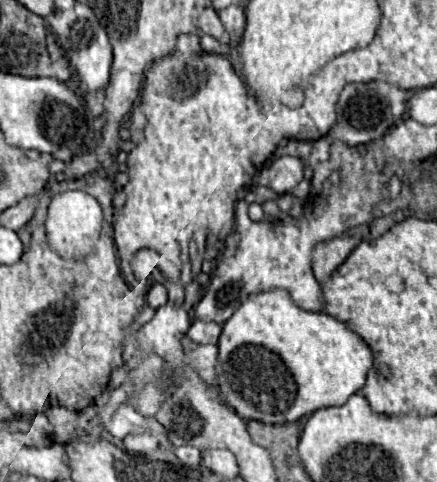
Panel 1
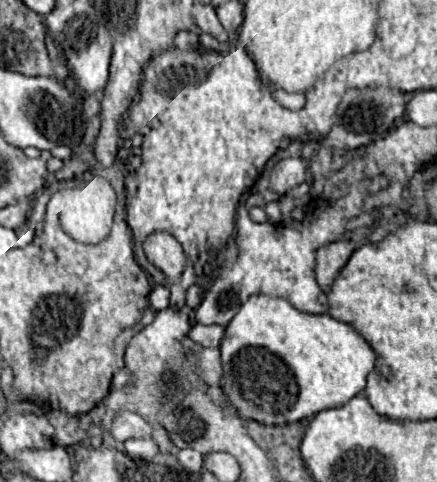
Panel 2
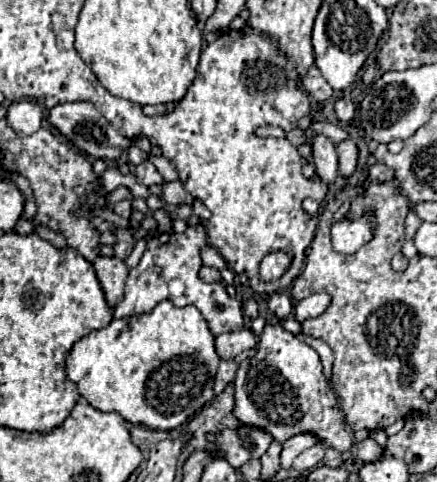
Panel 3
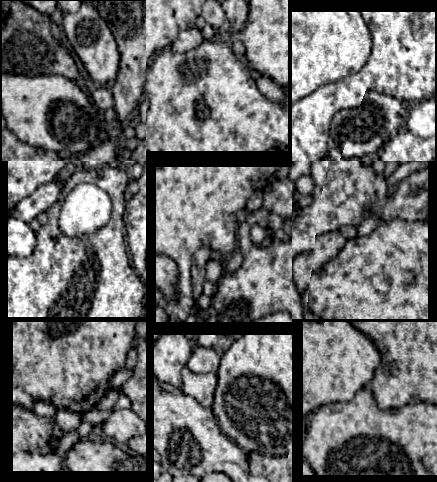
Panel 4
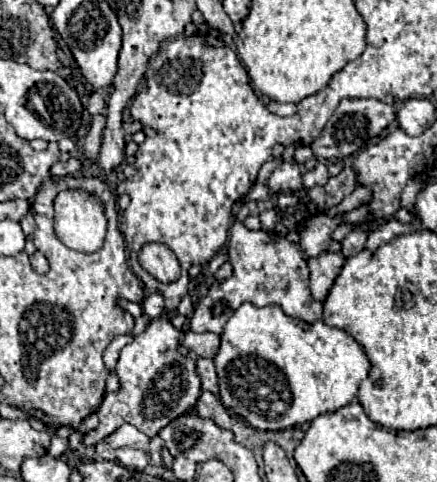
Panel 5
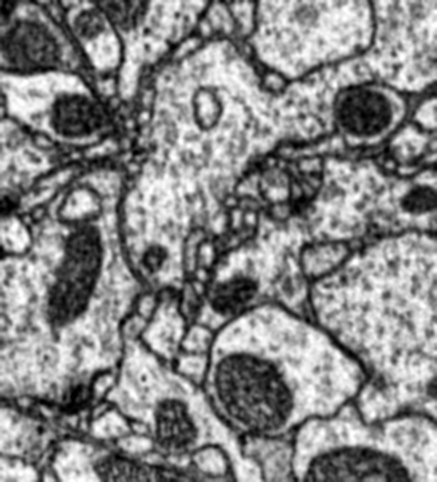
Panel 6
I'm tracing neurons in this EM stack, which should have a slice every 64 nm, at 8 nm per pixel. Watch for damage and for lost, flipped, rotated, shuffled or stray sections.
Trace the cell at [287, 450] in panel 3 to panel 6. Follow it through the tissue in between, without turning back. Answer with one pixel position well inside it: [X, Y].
[111, 426]

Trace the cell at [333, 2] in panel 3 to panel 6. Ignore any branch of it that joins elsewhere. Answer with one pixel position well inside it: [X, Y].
[99, 41]

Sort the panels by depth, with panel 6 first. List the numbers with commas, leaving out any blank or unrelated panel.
6, 4, 1, 2, 5, 3

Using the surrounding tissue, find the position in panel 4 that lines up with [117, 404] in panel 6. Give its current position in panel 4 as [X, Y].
[127, 400]

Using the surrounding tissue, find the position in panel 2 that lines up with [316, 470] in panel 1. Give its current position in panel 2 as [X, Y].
[317, 472]

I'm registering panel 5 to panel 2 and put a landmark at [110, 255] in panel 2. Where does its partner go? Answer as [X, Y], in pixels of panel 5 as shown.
[103, 263]

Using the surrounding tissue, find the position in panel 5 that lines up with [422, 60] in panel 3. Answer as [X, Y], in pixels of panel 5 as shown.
[14, 60]

